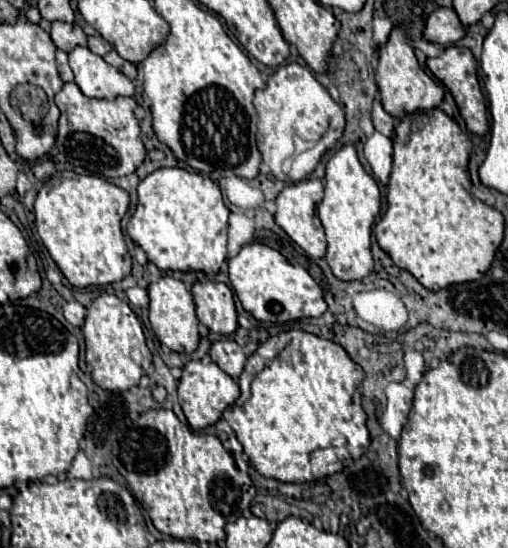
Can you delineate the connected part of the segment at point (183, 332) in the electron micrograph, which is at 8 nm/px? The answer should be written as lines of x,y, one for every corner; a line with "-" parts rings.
161,277
159,281
147,287
151,303
149,303
149,321
157,339
167,345
175,353
193,353
199,345
199,319
195,313
193,293
185,287
183,281
173,277

